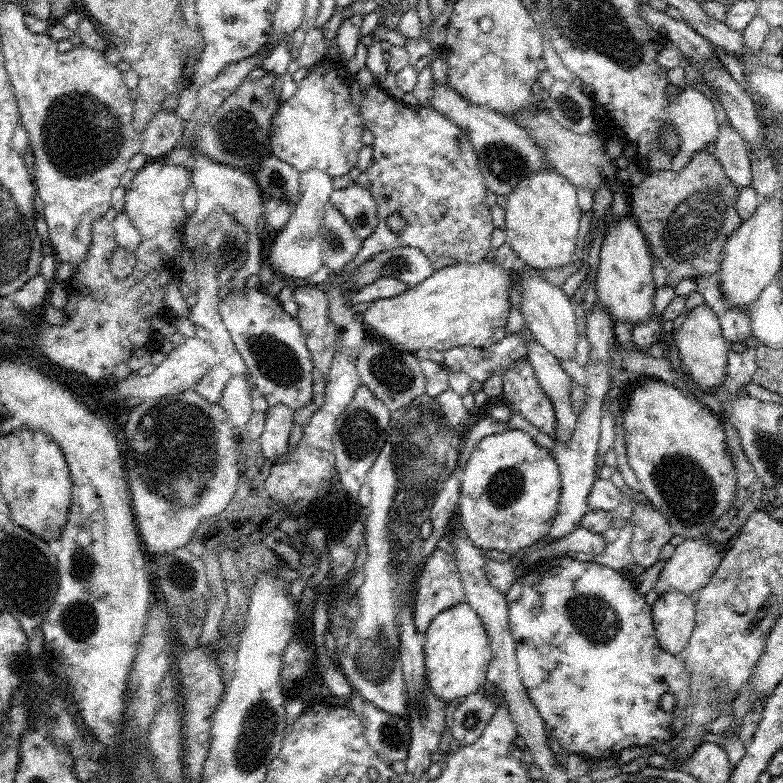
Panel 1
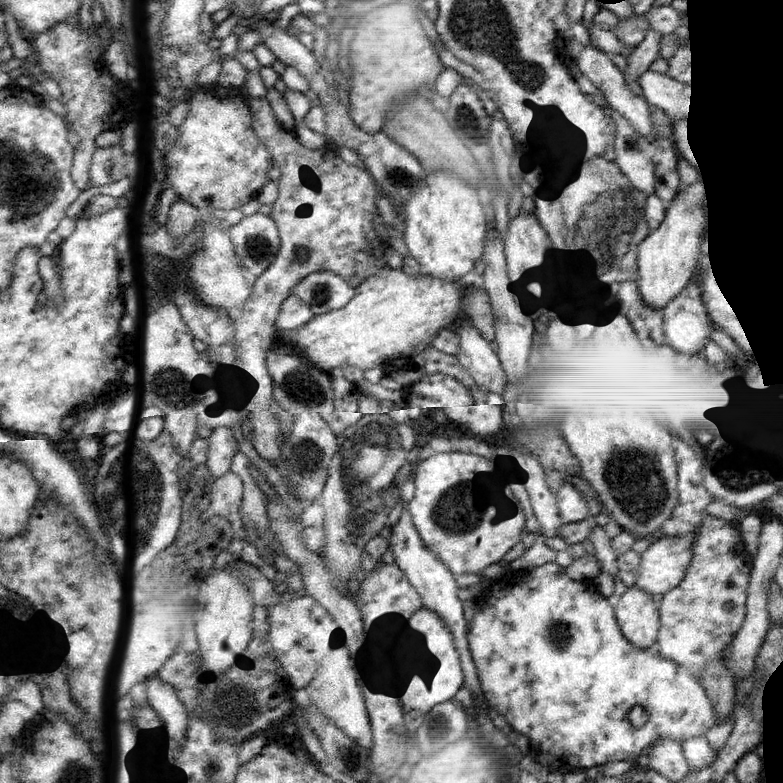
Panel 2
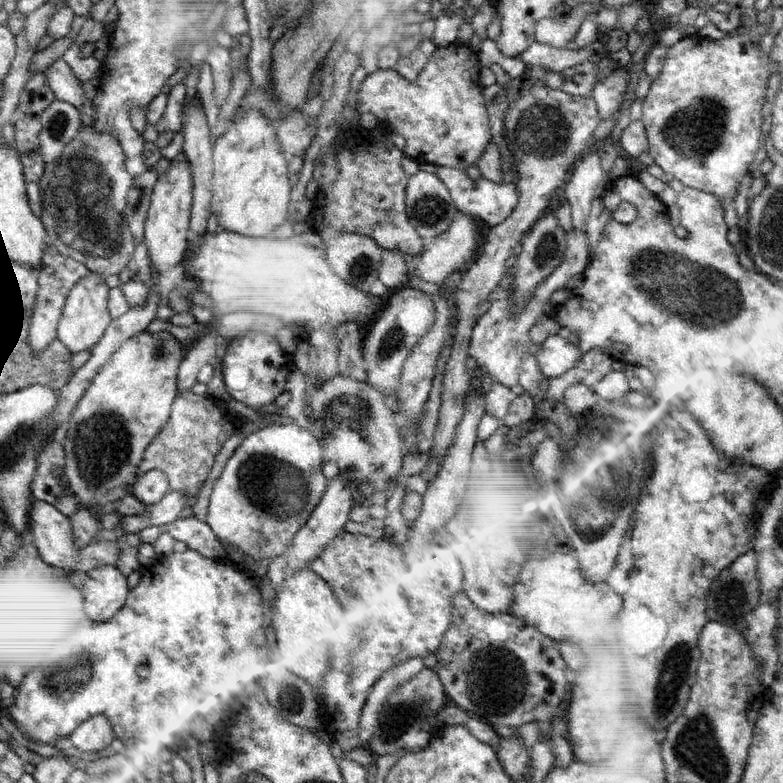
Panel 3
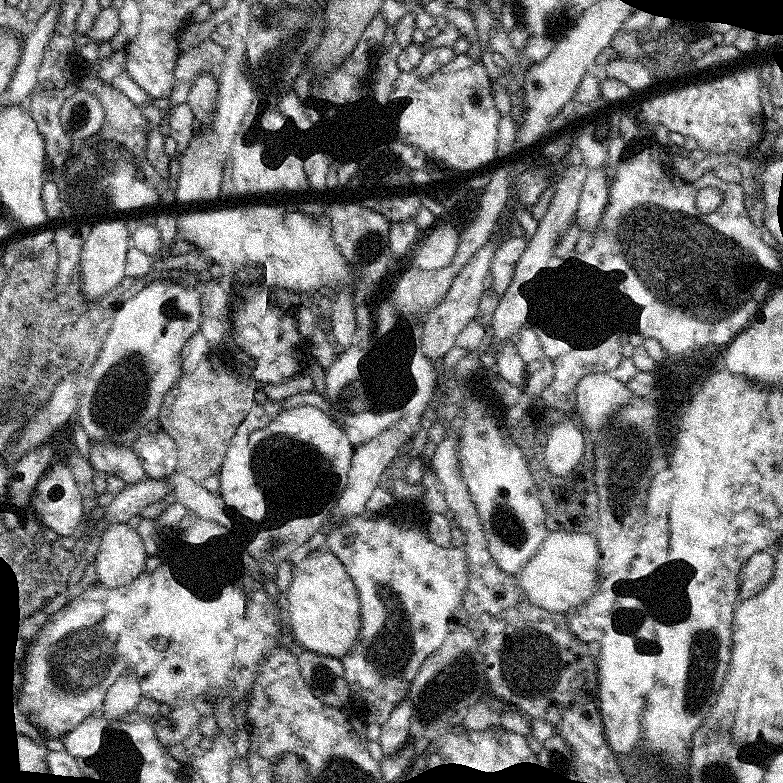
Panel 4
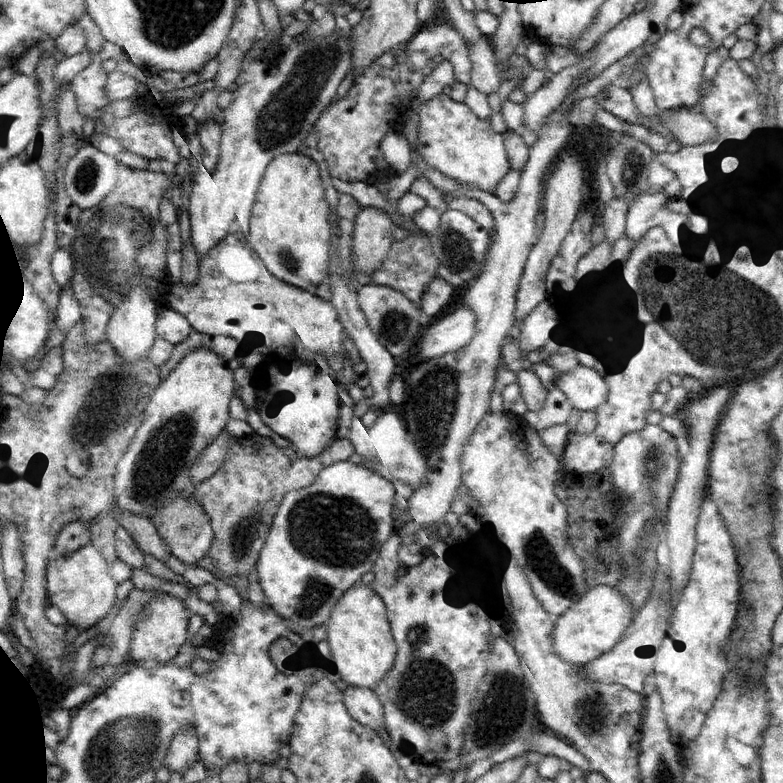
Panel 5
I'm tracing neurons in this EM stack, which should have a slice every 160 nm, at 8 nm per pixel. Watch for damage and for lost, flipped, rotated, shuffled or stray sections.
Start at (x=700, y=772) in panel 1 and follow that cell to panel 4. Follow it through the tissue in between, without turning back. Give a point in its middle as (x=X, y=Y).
(x=124, y=696)

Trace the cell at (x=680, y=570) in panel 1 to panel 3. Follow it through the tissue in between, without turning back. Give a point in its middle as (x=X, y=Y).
(x=50, y=530)

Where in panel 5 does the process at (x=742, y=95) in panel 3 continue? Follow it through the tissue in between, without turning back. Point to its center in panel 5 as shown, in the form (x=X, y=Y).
(x=731, y=106)

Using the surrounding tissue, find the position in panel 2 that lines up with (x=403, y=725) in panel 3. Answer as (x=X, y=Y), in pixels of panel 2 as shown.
(x=334, y=748)

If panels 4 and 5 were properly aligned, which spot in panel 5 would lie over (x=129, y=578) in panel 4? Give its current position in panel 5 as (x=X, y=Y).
(x=176, y=659)

